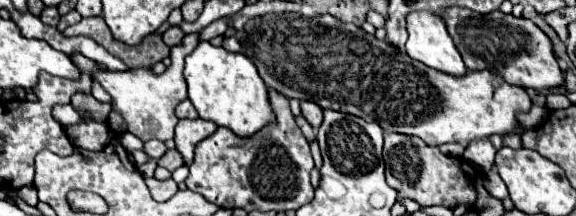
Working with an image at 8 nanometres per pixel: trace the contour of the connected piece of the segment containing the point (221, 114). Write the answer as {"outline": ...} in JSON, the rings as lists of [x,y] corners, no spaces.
{"outline":[[[201,40],[185,58],[185,80],[189,86],[189,100],[197,114],[217,126],[231,128],[237,136],[251,136],[275,118],[267,100],[267,86],[259,78],[255,64],[243,54],[227,52],[221,46]]]}

